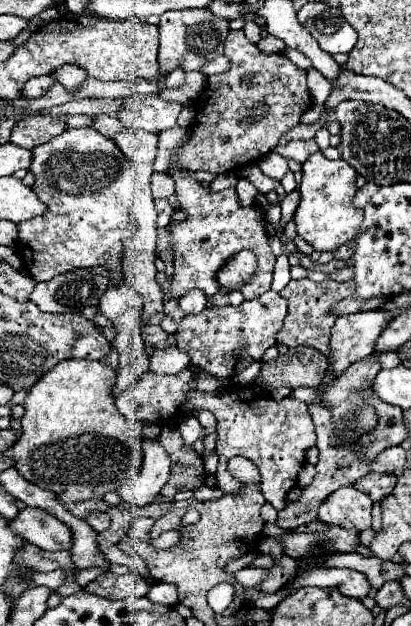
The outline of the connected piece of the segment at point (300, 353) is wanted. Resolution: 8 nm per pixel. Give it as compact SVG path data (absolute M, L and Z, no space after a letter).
M309 346L289 348L287 354L261 366L261 372L267 372L269 392L281 386L317 388L325 376L325 370L327 370L327 356Z

